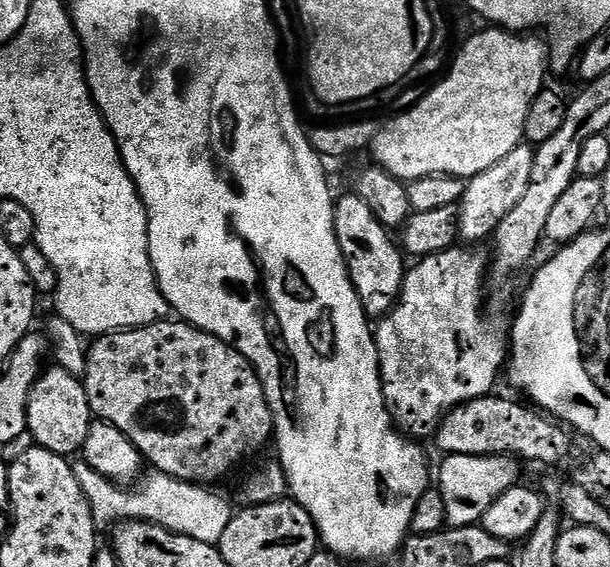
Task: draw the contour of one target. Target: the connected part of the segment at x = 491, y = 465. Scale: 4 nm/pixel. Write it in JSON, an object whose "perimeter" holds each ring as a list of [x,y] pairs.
{"perimeter":[[[451,454],[441,459],[442,467],[436,470],[436,488],[440,496],[444,496],[444,512],[446,513],[446,526],[473,526],[481,523],[484,512],[496,504],[496,500],[508,488],[519,485],[518,466],[519,459],[508,454],[485,454],[483,458],[473,458],[467,454]]]}

